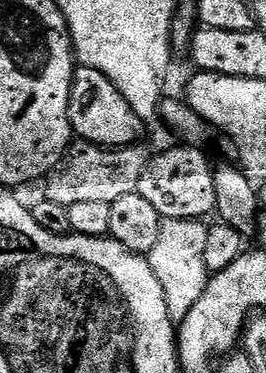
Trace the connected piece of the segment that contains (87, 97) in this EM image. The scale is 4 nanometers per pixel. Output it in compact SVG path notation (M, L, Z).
M79 65L74 71L72 88L70 89L70 103L68 104L68 116L70 117L70 129L83 142L91 142L97 146L117 148L131 145L142 134L144 123L136 112L124 100L120 88L104 76L96 68L88 68Z

